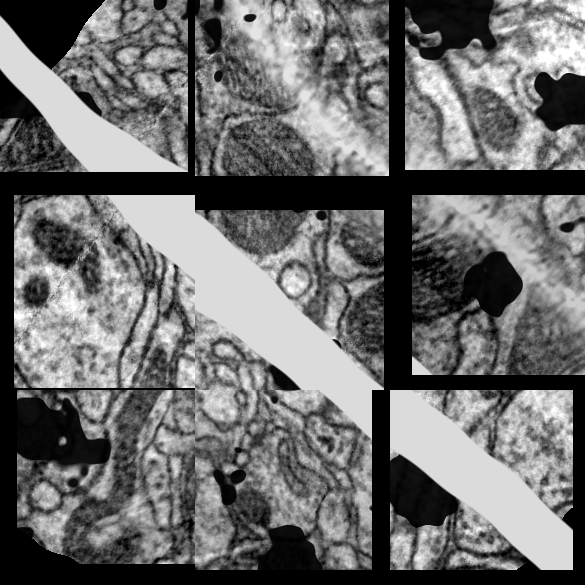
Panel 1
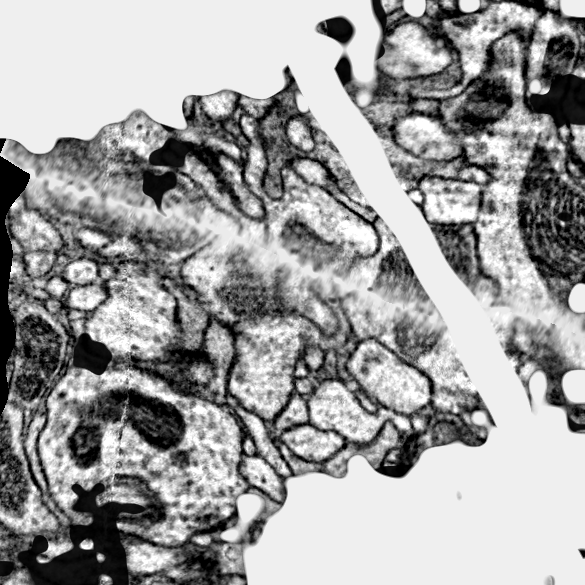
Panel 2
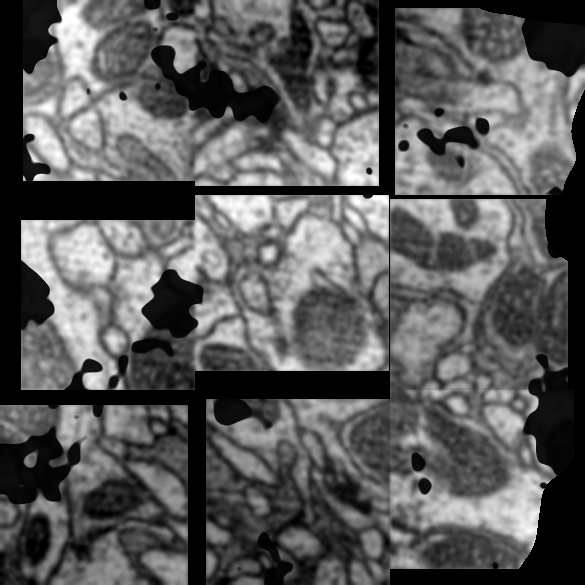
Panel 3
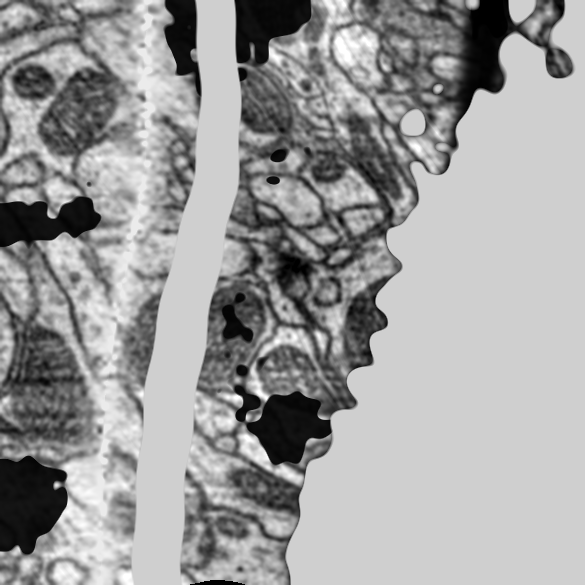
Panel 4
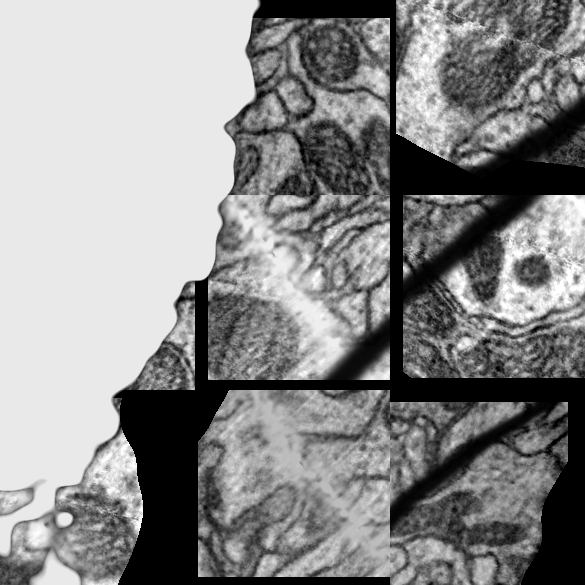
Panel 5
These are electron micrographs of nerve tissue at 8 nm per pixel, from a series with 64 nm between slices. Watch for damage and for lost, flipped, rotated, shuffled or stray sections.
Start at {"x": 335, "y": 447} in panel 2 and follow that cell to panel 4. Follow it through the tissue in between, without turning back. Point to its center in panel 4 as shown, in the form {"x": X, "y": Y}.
{"x": 339, "y": 184}

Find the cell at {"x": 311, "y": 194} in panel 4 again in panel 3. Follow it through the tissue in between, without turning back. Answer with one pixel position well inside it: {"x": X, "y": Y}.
{"x": 249, "y": 208}

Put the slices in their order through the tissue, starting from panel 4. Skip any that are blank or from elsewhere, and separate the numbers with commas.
4, 1, 5, 3, 2

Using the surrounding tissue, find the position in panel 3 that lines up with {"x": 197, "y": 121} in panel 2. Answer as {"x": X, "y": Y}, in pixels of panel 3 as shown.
{"x": 360, "y": 522}

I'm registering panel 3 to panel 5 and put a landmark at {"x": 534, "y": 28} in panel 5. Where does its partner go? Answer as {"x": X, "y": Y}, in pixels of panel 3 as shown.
{"x": 404, "y": 413}

